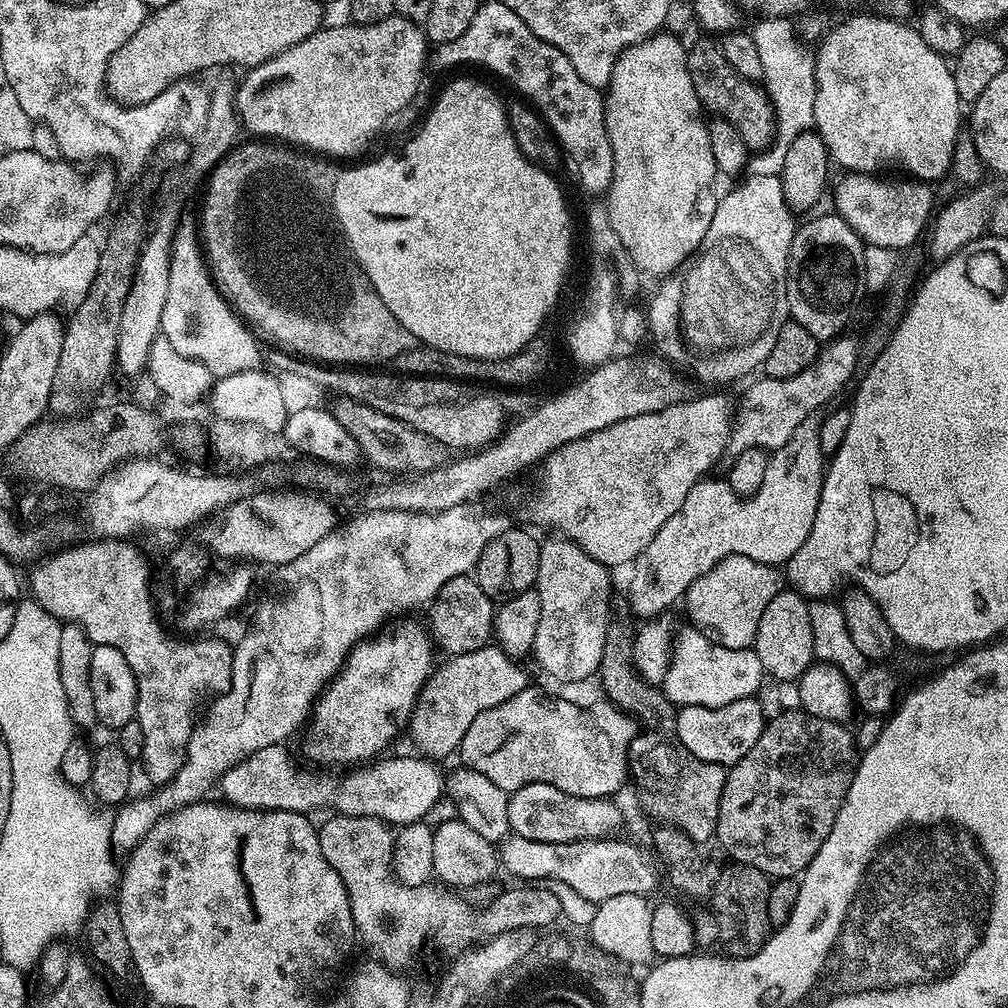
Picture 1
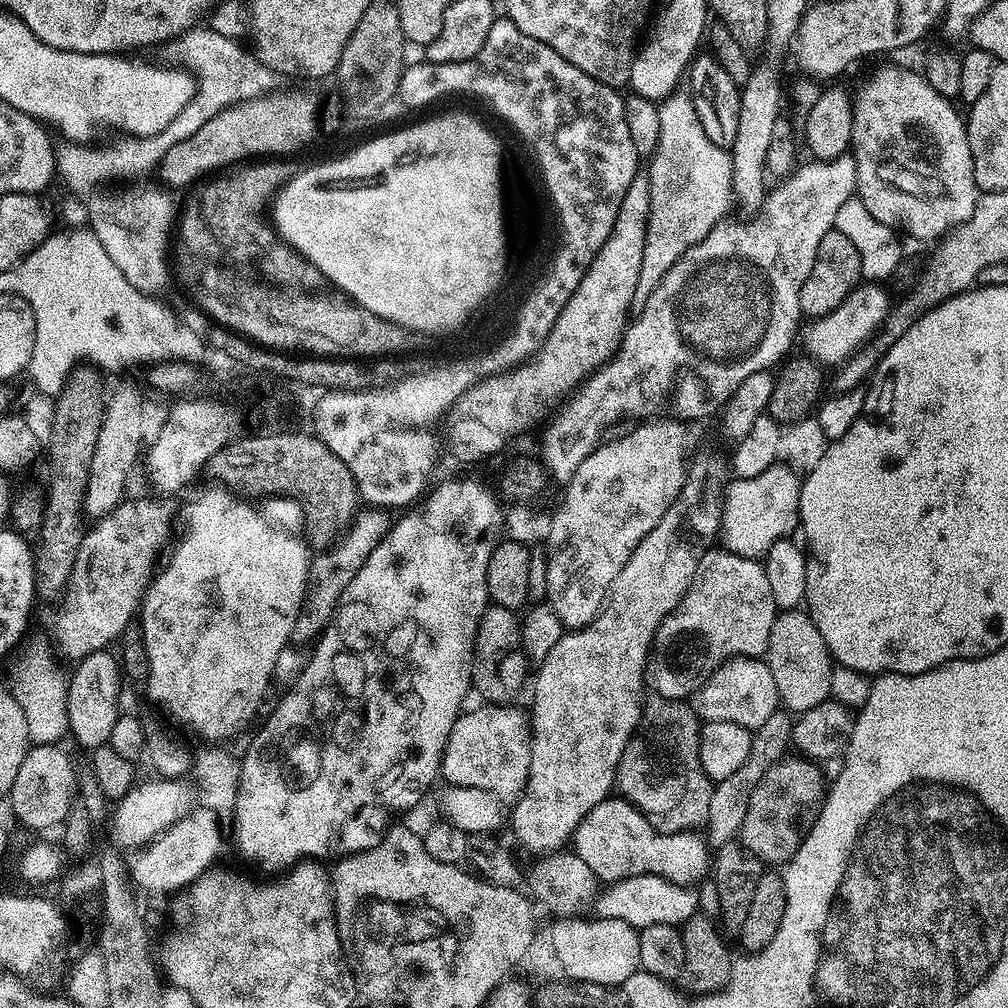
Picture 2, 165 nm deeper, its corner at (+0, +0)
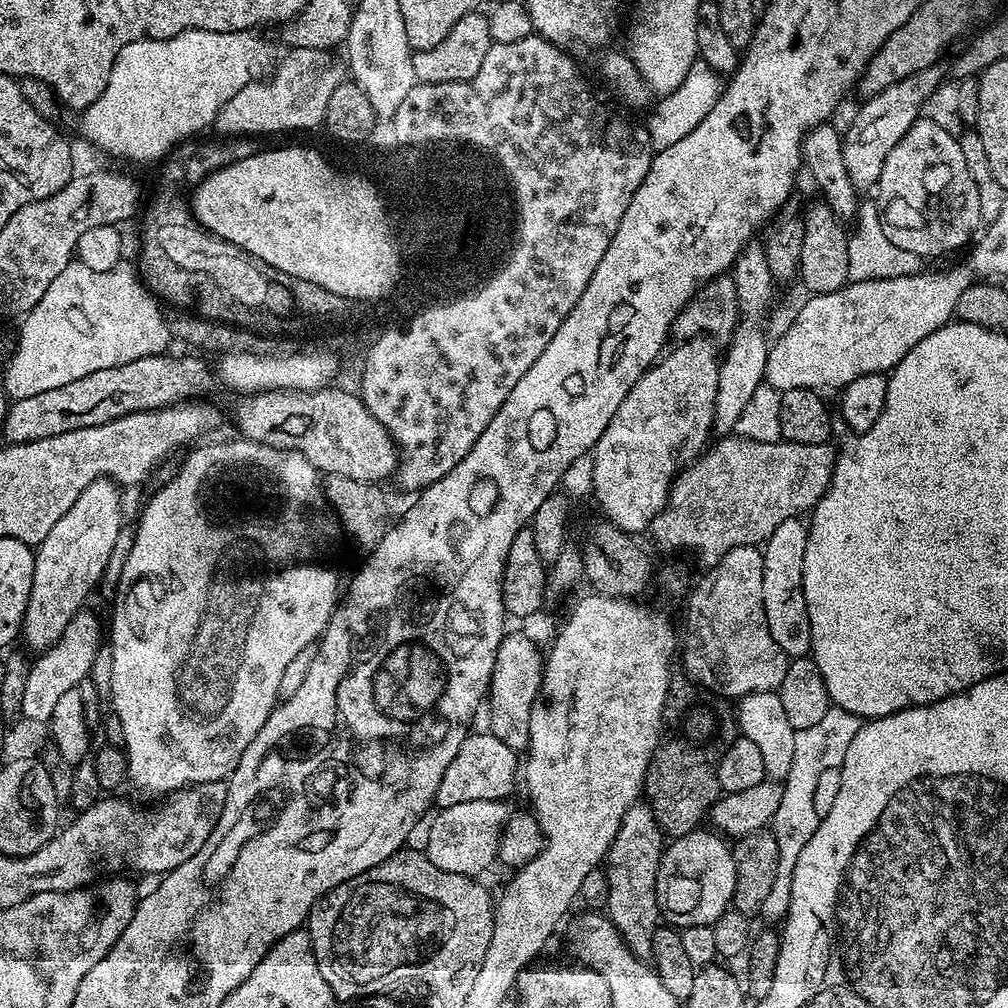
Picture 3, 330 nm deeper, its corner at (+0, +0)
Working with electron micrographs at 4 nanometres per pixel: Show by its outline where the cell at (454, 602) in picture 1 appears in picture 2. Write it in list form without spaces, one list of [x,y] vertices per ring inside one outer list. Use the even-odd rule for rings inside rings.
[[[492,604],[484,609],[484,616],[476,635],[476,662],[472,666],[472,683],[490,704],[511,705],[524,688],[530,660],[521,648],[521,617],[511,608]]]

